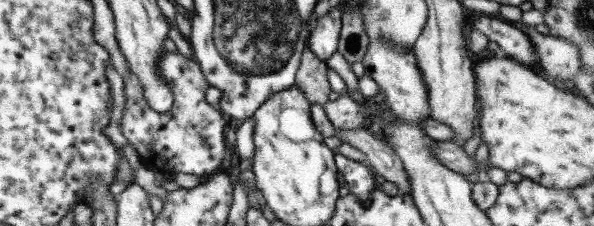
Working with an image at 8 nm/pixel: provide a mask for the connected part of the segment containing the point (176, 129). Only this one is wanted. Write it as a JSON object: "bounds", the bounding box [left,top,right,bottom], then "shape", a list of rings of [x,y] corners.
{"bounds":[121,52,229,177],"shape":[[[166,52],[164,58],[160,61],[160,72],[162,72],[161,80],[166,80],[175,94],[174,108],[166,114],[160,114],[150,108],[144,96],[145,88],[140,84],[139,78],[129,70],[129,76],[124,87],[125,108],[121,124],[122,134],[139,152],[140,160],[147,170],[161,172],[162,174],[184,173],[199,177],[202,175],[206,177],[213,176],[222,170],[221,164],[227,156],[229,147],[227,139],[225,139],[225,128],[227,128],[227,120],[225,119],[227,116],[222,112],[220,104],[213,106],[213,104],[207,102],[205,96],[207,96],[210,82],[207,81],[202,66],[198,64],[193,56],[185,58],[185,56],[178,53]]]}

